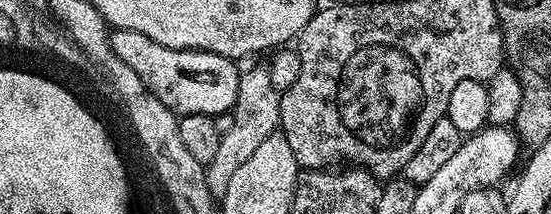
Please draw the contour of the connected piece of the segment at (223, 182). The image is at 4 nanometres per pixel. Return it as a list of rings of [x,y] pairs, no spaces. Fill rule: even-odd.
[[[270,66],[251,67],[244,70],[239,77],[237,85],[237,101],[230,112],[233,117],[233,129],[222,132],[221,145],[217,145],[217,154],[213,161],[207,163],[207,180],[209,189],[215,196],[221,197],[229,189],[229,181],[233,173],[260,147],[265,137],[276,134],[279,131],[279,96],[281,92],[273,85]]]

